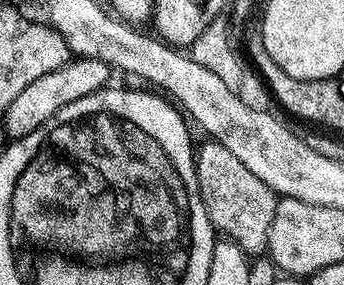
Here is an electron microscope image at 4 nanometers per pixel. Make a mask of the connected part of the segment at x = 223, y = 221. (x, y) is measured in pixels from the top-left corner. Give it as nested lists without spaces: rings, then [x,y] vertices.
[[[205,142],[196,149],[197,189],[201,195],[203,206],[207,210],[207,218],[213,223],[214,233],[240,246],[250,258],[264,257],[269,246],[271,218],[275,218],[278,195],[266,184],[259,182],[231,150],[216,142]]]

